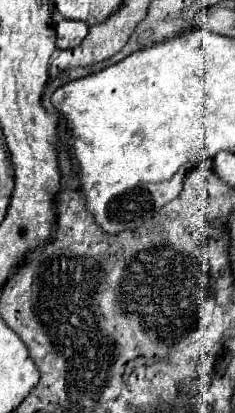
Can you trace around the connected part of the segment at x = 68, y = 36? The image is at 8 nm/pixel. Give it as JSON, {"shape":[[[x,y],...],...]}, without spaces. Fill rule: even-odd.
{"shape":[[[60,20],[56,24],[56,46],[60,50],[74,48],[86,38],[86,32],[88,32],[88,24],[80,20]]]}

